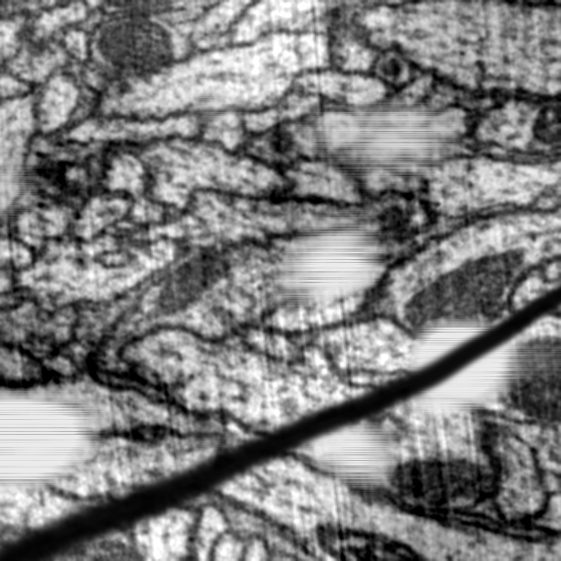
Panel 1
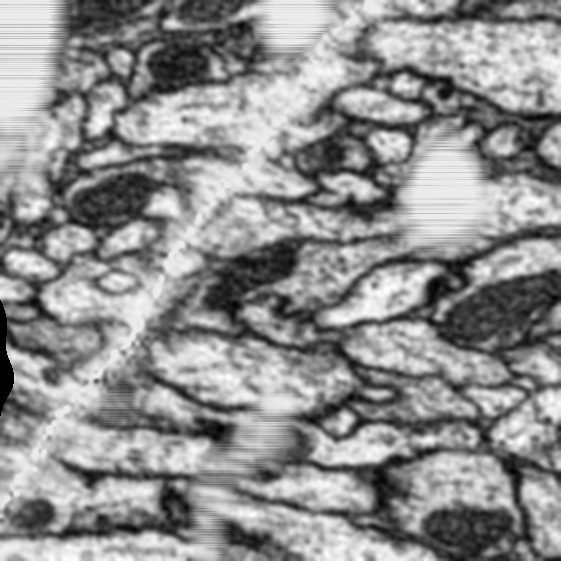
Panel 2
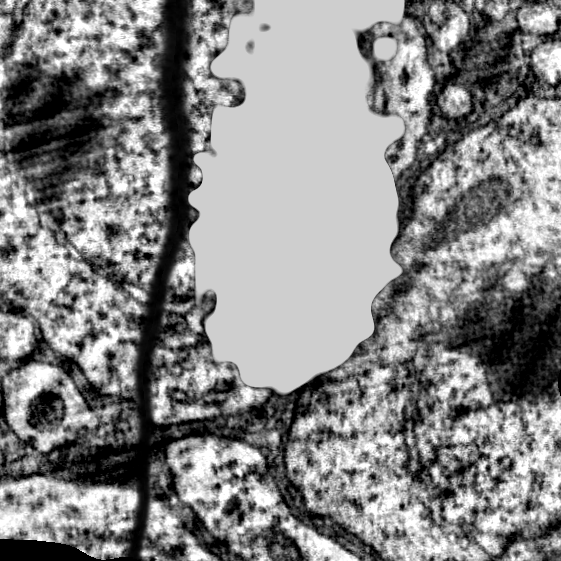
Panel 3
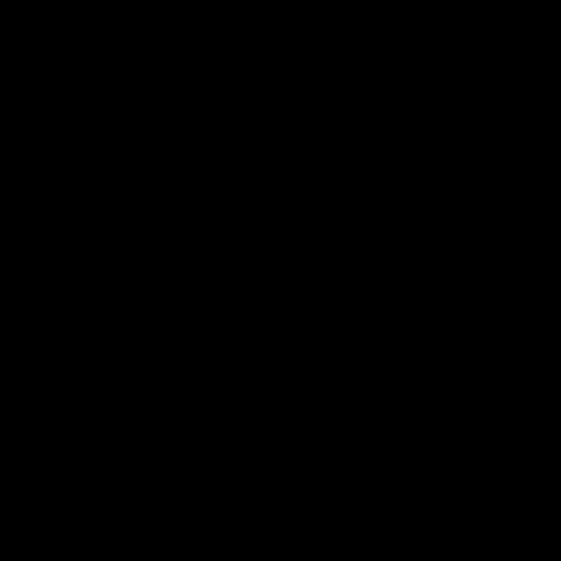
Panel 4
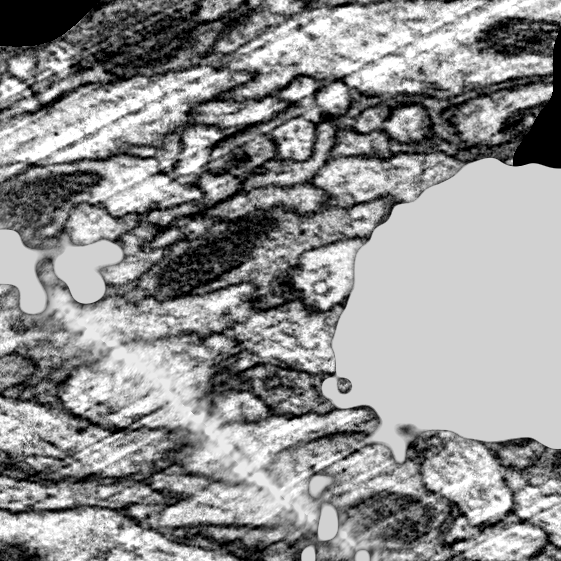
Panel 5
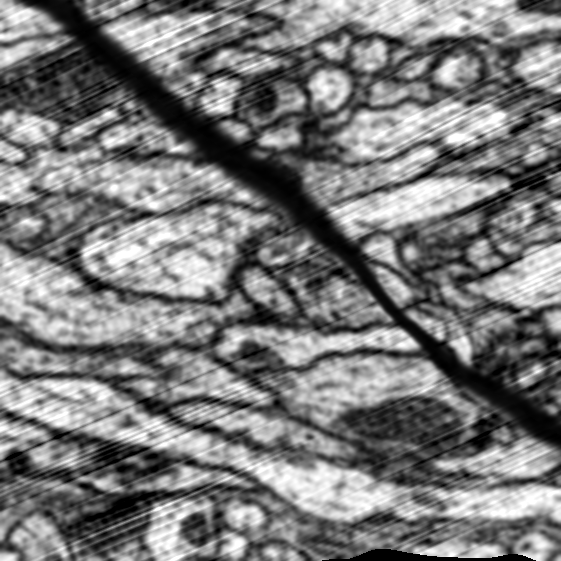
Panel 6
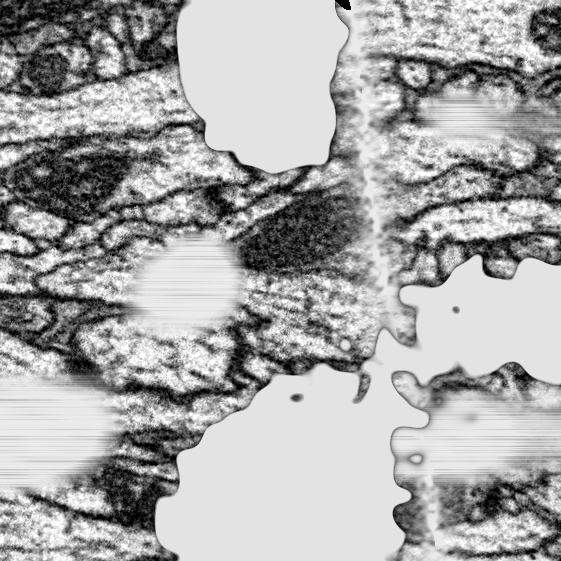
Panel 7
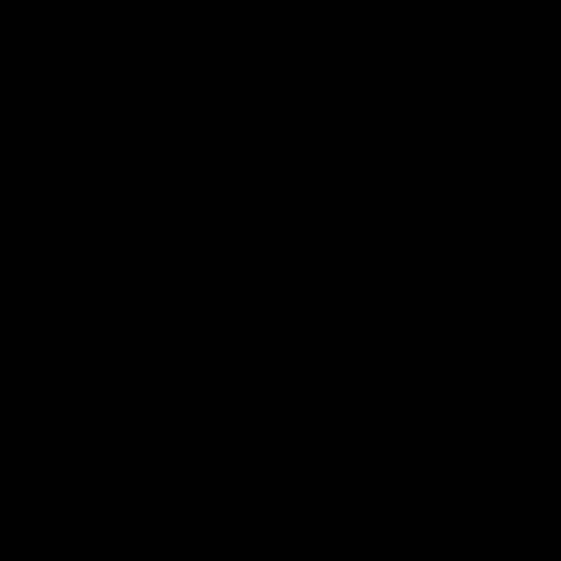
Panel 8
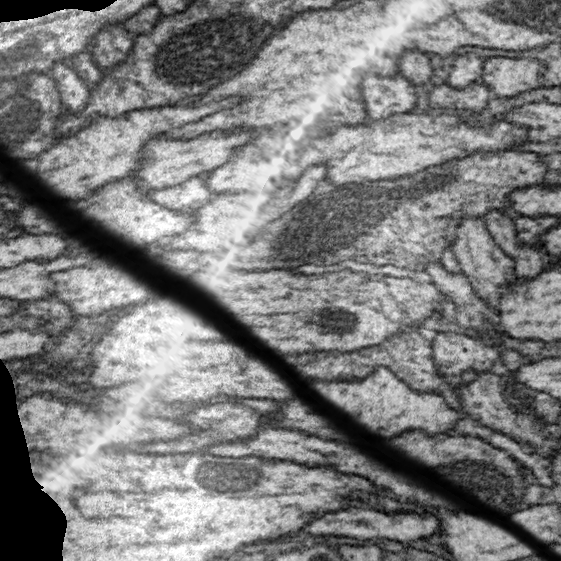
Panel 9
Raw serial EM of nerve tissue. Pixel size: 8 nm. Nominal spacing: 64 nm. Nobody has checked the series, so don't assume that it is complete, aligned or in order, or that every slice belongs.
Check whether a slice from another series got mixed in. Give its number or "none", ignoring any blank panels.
3

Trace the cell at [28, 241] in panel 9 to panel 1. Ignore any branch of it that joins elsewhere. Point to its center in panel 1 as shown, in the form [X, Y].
[11, 253]

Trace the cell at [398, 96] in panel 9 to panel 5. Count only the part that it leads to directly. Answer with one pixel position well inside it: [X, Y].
[296, 137]

